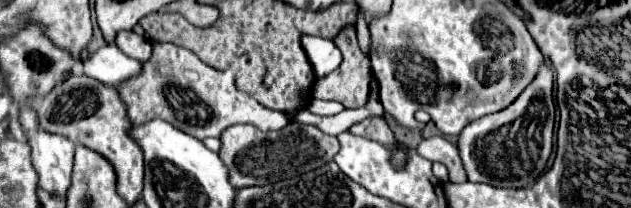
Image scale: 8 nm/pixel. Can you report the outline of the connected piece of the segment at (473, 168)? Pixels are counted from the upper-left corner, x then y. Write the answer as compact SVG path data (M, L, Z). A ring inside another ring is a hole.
M542 61L532 85L528 85L518 99L492 115L484 115L464 127L458 137L458 149L472 183L488 183L494 187L526 187L532 185L552 153L552 129L554 129L554 101L552 101L552 69ZM490 139L504 139L490 153Z

